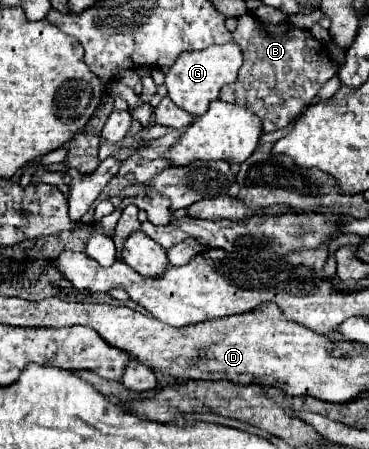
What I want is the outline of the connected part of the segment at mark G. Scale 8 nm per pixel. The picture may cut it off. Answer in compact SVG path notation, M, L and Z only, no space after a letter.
M234 42L222 46L210 46L200 52L184 52L178 56L176 64L166 74L168 96L172 102L194 116L202 116L208 110L208 104L218 98L218 92L224 84L236 82L238 70L242 66L242 52L240 46Z

